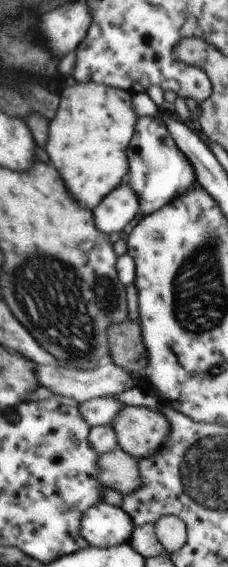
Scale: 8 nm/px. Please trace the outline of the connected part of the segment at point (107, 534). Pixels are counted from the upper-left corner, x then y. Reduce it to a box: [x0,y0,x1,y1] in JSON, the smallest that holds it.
[82,500,133,548]

